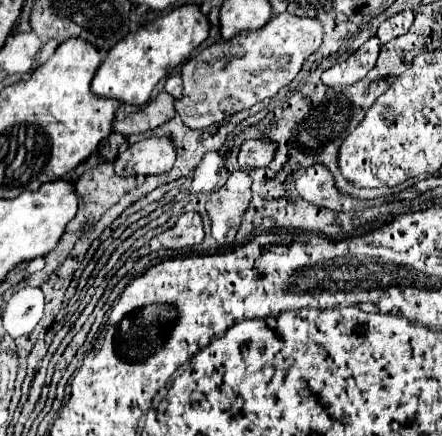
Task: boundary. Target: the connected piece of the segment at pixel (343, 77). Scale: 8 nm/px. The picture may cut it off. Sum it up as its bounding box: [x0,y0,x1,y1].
[321,37,379,85]

